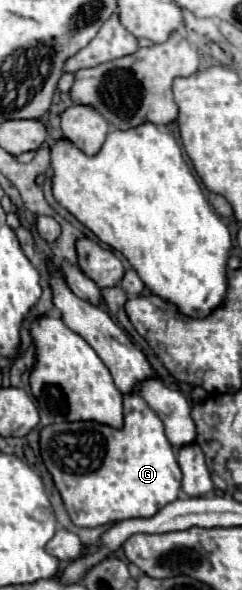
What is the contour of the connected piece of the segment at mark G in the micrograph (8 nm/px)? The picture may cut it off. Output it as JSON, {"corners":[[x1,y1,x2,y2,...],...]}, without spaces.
{"corners":[[124,396,124,428,114,430,96,422,50,424,40,432,40,452,56,488,62,494,70,520,82,528,116,524,130,518,152,518,162,506,174,502,180,494,182,472,174,458,172,444,164,434,162,420,148,408,142,396]]}

